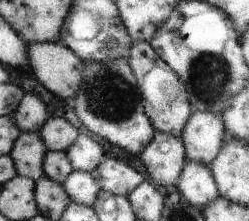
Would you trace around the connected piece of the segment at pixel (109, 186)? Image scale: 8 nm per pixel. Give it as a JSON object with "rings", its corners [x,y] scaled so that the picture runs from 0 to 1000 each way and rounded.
{"rings":[[[434,715],[361,792],[373,792],[406,855],[478,887],[514,887],[554,833],[590,805],[494,729]]]}

